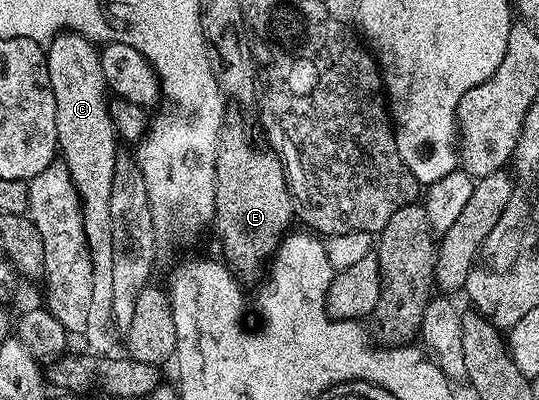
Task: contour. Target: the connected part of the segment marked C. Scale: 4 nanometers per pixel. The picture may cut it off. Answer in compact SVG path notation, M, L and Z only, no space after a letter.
M64 31L55 34L46 46L47 70L49 83L53 87L53 103L57 107L57 139L58 152L61 154L62 164L66 165L69 175L79 192L79 200L83 207L83 230L87 240L87 250L93 263L93 296L89 299L89 315L85 322L82 336L87 337L86 348L95 355L111 355L116 352L115 344L120 344L121 331L113 319L113 231L109 219L109 195L113 191L115 178L115 141L117 134L111 116L107 111L109 104L109 90L105 83L105 71L101 71L100 50L96 42L80 33Z

